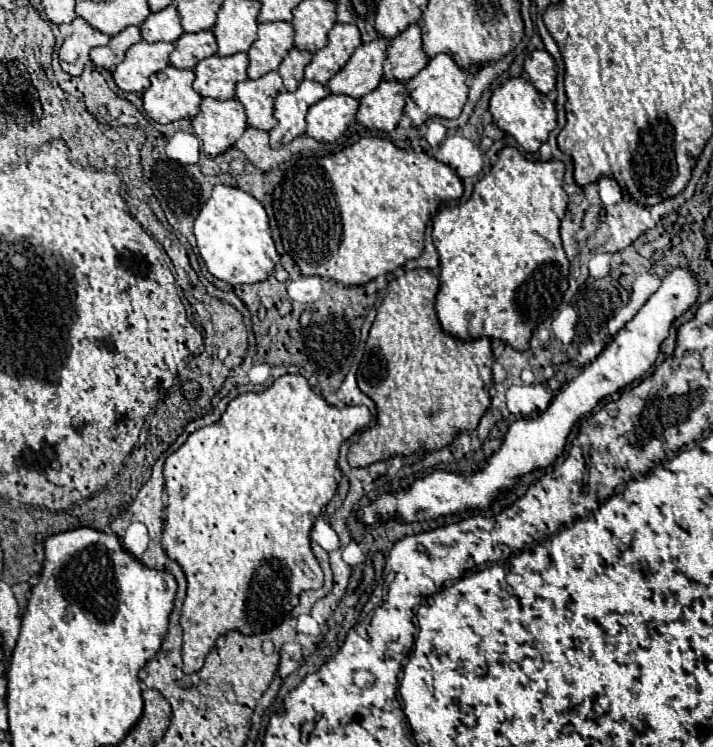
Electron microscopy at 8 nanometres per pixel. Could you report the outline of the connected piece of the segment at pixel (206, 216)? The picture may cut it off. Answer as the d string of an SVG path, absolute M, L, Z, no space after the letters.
M220 183L214 187L210 199L204 203L194 221L194 235L208 271L228 283L264 281L280 261L262 203L252 193L232 185Z

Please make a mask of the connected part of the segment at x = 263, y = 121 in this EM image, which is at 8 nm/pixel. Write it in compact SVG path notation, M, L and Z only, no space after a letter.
M270 71L260 79L246 79L238 83L236 99L242 101L250 127L270 131L276 125L274 99L282 89L284 85L278 71Z

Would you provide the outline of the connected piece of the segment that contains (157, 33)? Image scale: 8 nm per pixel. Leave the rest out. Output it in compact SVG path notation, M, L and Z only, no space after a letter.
M172 3L158 13L150 13L148 19L140 25L140 31L142 31L142 39L148 43L156 43L156 41L174 43L184 33L176 5Z

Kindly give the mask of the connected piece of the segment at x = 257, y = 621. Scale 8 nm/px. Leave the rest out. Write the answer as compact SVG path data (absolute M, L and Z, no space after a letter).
M286 373L282 377L278 377L266 391L260 393L242 393L236 399L232 399L228 403L228 409L222 413L222 417L212 423L206 425L202 429L196 429L186 443L174 451L166 463L164 463L164 479L166 479L166 491L168 491L168 517L164 521L164 535L162 535L162 547L166 549L168 557L176 559L188 579L188 595L184 599L184 607L182 607L182 615L180 615L180 625L184 631L184 649L182 649L182 657L184 657L184 669L186 673L198 671L204 665L206 655L210 653L210 649L216 645L216 639L232 629L238 629L240 633L262 633L266 629L272 629L274 625L278 625L278 621L286 619L292 611L292 607L298 603L298 595L306 589L318 589L324 583L324 573L310 549L310 529L314 525L314 519L322 513L322 509L326 507L326 503L334 497L336 489L338 489L338 481L334 477L336 467L338 467L338 451L342 441L346 441L348 437L352 437L356 431L364 429L370 423L372 415L370 409L364 405L354 405L354 407L334 407L330 405L320 393L314 391L314 387L308 383L308 379L300 373Z

